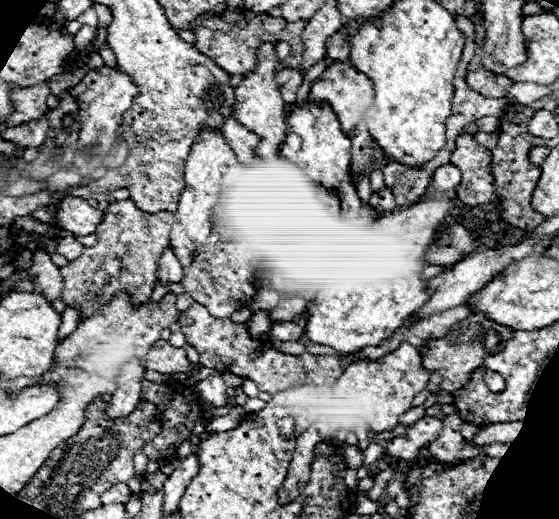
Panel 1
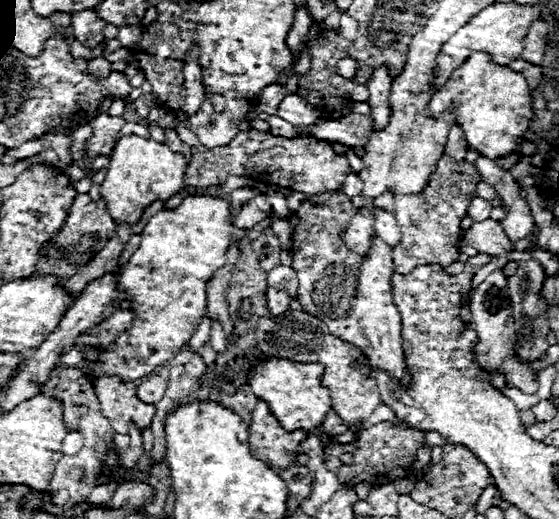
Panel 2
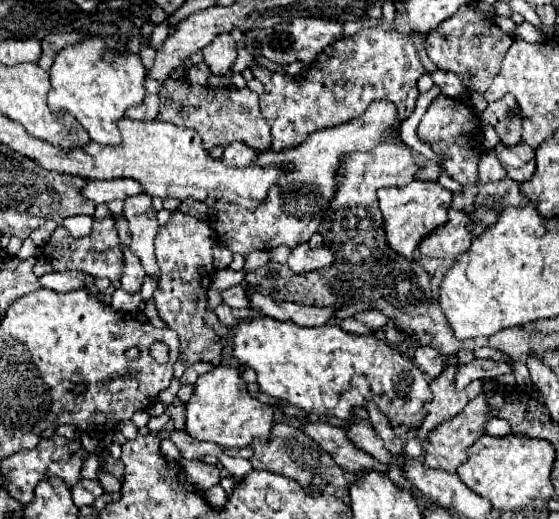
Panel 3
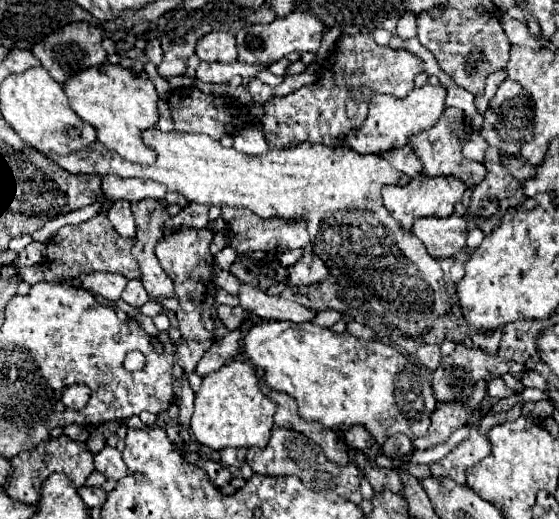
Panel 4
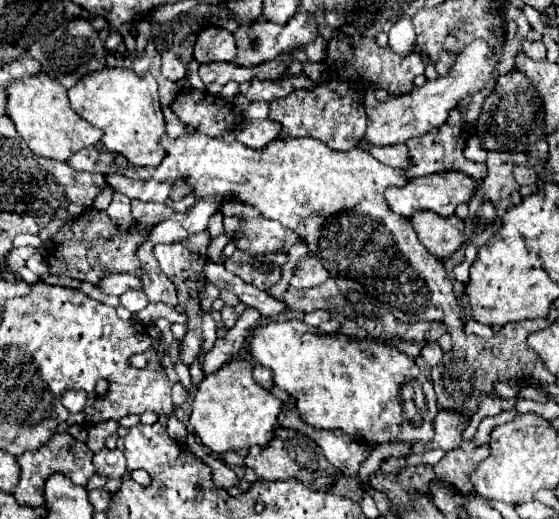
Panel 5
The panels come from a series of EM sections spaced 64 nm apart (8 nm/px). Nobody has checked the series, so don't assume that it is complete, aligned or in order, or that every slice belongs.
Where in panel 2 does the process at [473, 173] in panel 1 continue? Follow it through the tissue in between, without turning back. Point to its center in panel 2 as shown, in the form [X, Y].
[116, 400]

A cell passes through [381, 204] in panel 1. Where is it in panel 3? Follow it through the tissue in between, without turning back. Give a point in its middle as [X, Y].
[350, 325]

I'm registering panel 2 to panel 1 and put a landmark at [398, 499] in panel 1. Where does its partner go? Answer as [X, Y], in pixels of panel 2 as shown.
[90, 72]

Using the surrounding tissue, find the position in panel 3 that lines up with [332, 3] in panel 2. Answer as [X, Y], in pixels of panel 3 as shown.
[18, 254]

